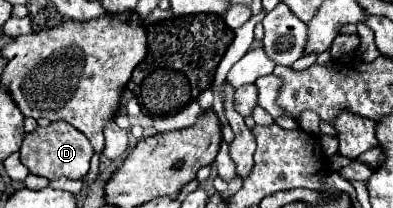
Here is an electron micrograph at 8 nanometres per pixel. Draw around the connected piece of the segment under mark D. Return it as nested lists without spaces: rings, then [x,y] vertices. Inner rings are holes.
[[[51,122],[47,128],[37,126],[33,132],[25,134],[19,156],[21,156],[21,164],[25,164],[25,168],[35,176],[45,176],[47,180],[61,178],[61,176],[79,180],[89,172],[89,160],[93,156],[93,148],[87,136],[77,128],[73,128],[71,124]]]

